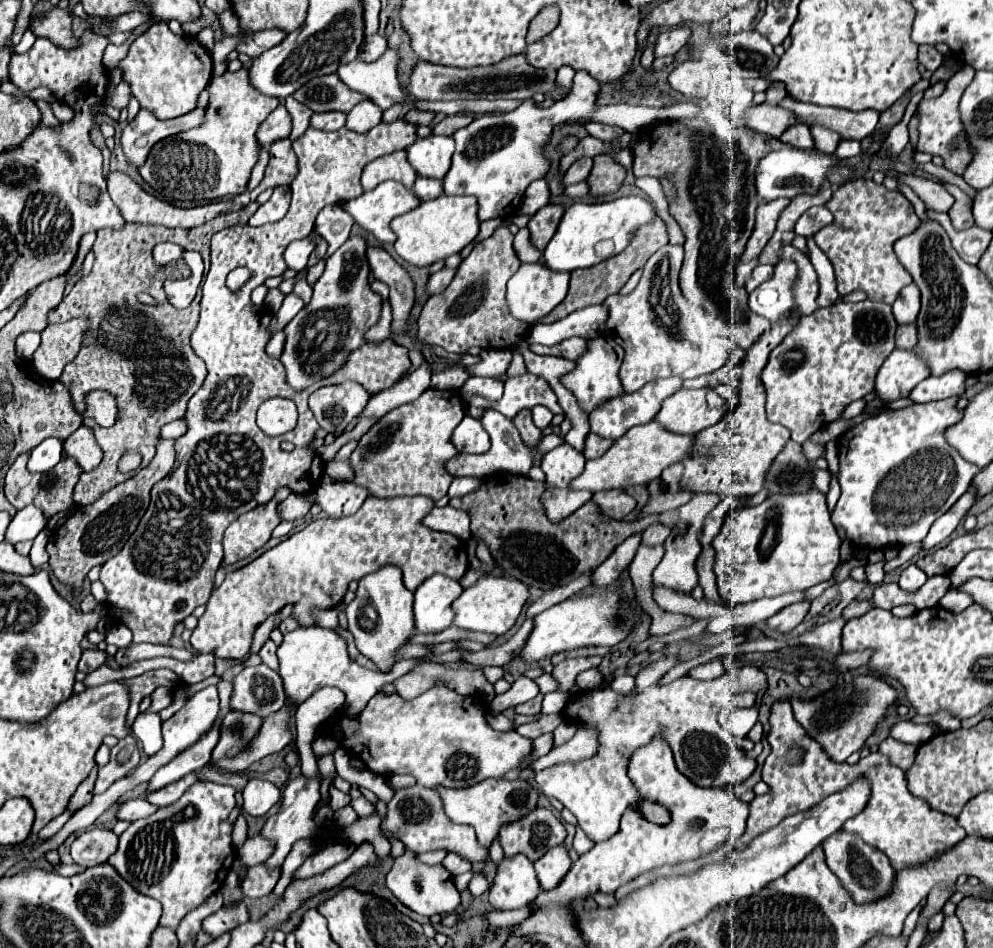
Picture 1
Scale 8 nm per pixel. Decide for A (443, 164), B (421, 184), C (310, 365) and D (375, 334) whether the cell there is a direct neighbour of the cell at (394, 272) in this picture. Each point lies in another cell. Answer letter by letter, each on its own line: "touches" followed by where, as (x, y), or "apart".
A: apart
B: apart
C: touches (367, 259)
D: touches (390, 313)

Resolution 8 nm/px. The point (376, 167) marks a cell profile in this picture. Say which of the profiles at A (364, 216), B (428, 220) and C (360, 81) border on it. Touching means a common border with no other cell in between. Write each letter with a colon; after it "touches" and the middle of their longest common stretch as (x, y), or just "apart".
A: touches (387, 180)
B: apart
C: apart

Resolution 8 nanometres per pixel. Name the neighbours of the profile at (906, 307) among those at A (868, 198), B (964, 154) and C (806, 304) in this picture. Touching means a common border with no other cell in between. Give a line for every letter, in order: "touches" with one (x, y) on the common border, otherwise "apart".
A: touches (900, 291)
B: apart
C: apart

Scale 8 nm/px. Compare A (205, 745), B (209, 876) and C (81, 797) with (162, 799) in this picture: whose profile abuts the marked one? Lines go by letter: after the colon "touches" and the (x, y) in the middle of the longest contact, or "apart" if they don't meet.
A: touches (172, 782)
B: touches (181, 796)
C: apart

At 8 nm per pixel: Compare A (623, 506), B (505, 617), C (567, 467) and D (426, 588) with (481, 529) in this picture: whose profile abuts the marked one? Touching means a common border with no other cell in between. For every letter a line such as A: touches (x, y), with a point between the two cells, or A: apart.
A: touches (603, 514)
B: touches (516, 580)
C: touches (544, 511)
D: apart

